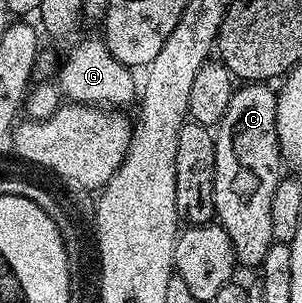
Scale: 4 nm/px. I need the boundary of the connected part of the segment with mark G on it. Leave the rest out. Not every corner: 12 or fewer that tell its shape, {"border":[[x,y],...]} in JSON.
{"border":[[105,38],[74,43],[56,82],[72,103],[125,108],[135,72]]}

